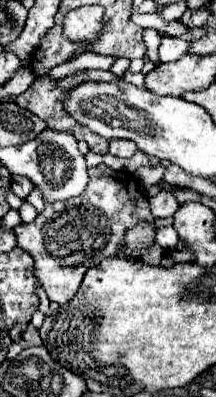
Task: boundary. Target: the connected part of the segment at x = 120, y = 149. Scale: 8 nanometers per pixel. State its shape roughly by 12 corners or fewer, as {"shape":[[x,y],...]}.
{"shape":[[110,140],[110,154],[120,158],[134,156],[130,140]]}

